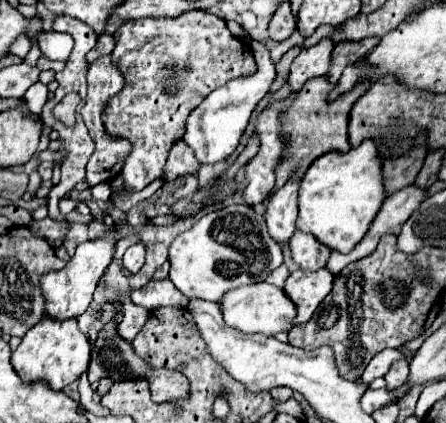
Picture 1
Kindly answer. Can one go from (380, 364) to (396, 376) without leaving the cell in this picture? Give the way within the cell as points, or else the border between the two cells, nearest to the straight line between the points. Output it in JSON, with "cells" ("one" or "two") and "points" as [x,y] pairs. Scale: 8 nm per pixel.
{"cells":"two","points":[[384,377],[386,375],[386,372],[388,372],[390,366],[394,362],[397,362],[398,360],[405,360],[409,363]]}

